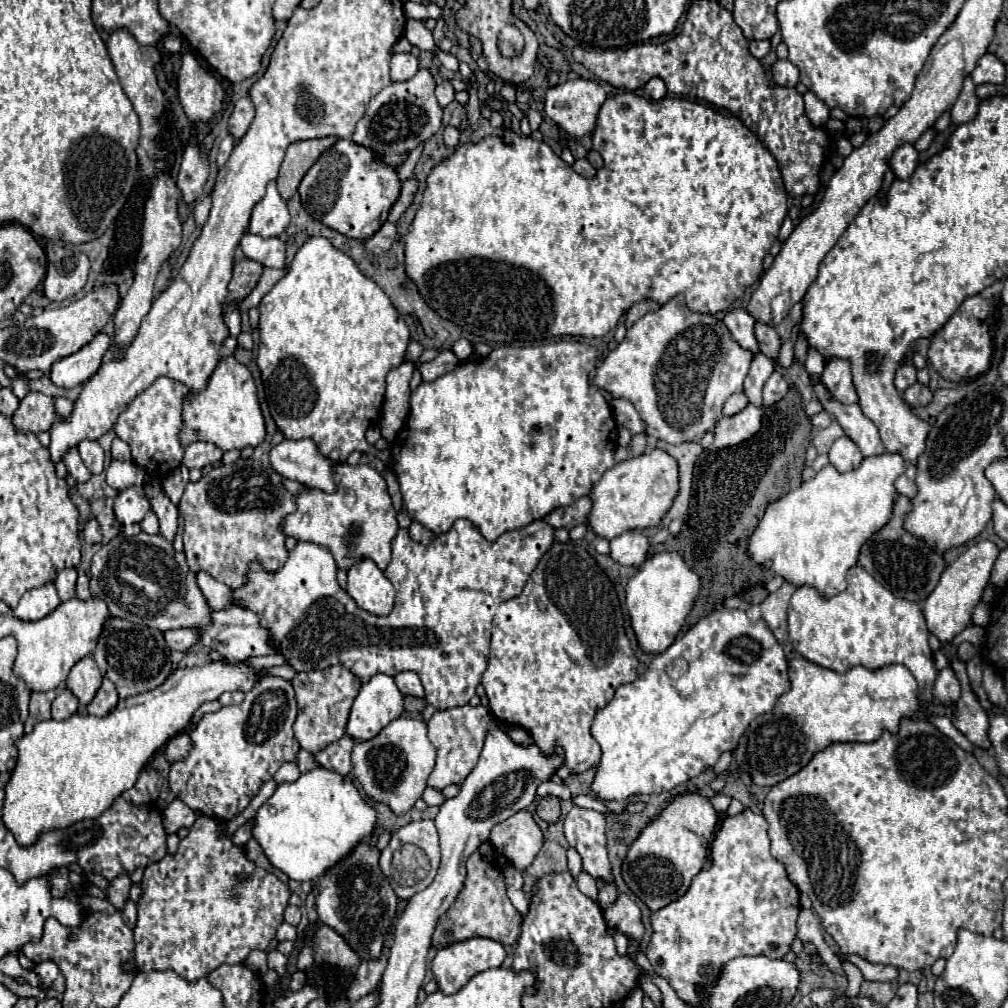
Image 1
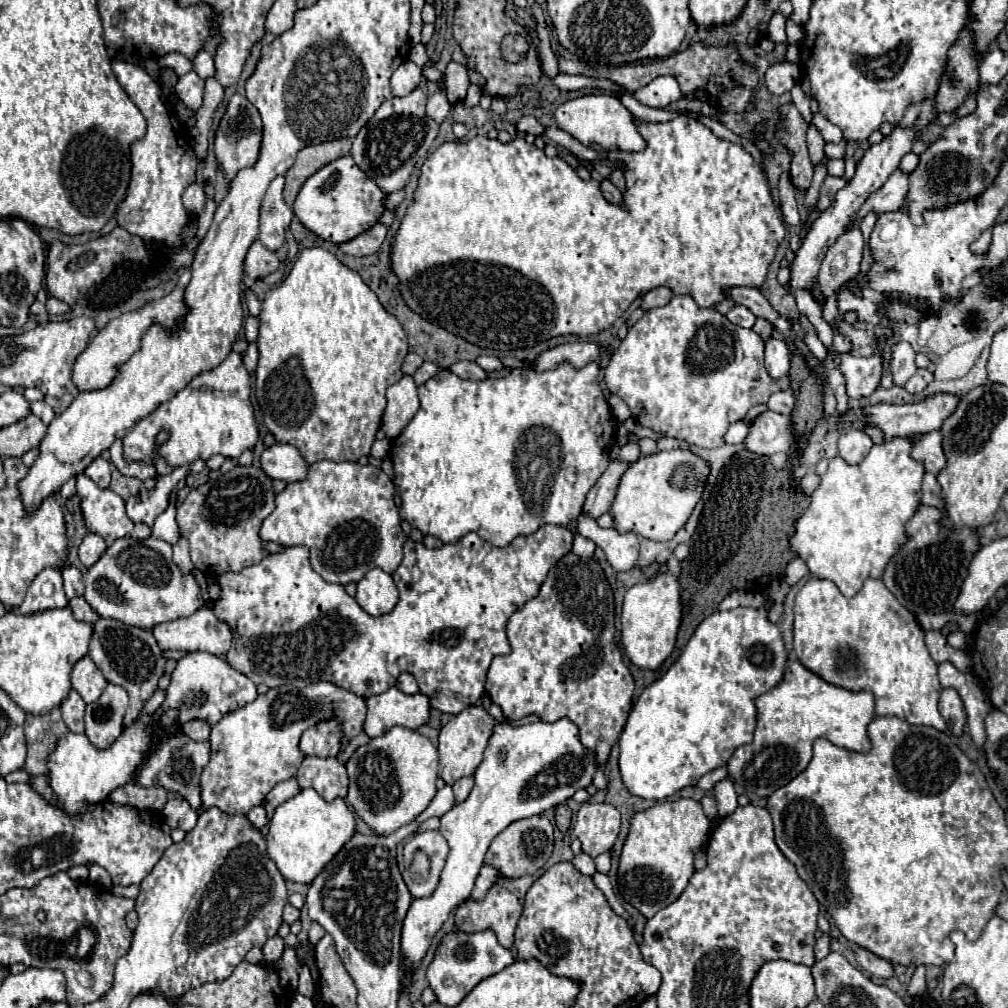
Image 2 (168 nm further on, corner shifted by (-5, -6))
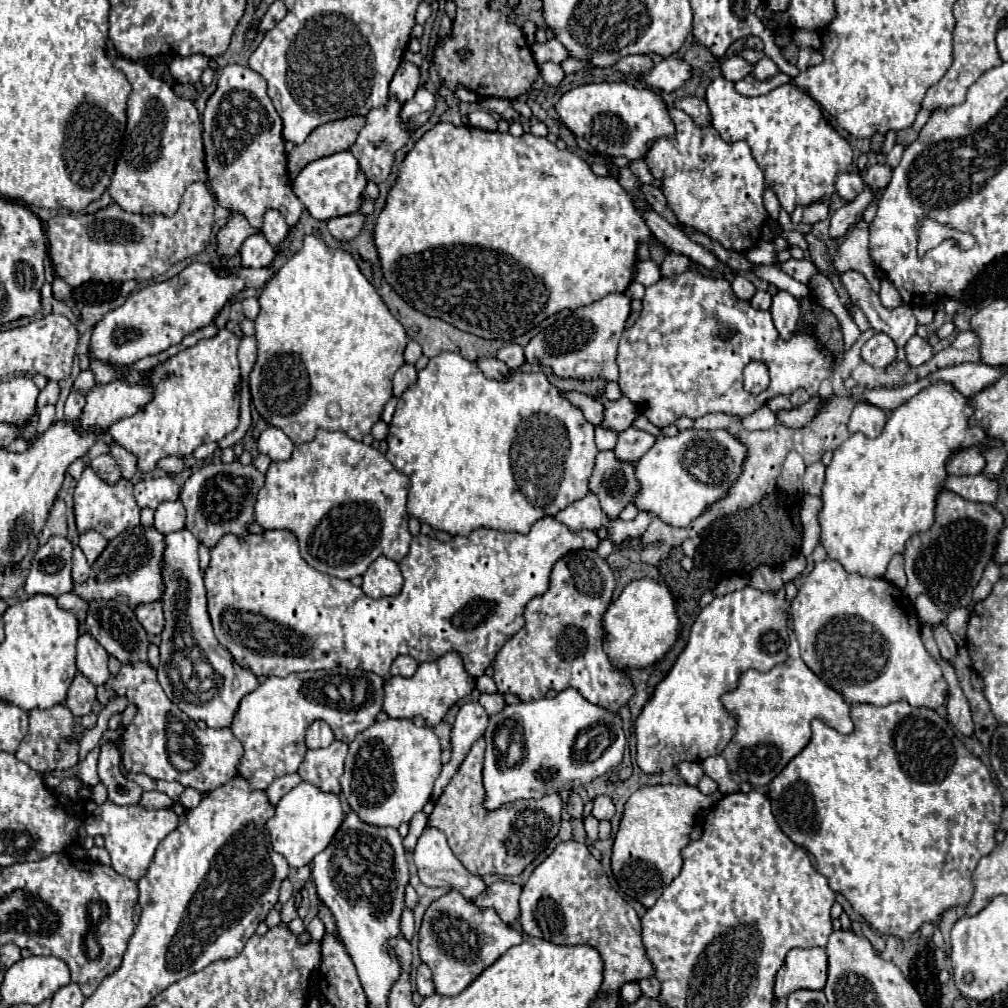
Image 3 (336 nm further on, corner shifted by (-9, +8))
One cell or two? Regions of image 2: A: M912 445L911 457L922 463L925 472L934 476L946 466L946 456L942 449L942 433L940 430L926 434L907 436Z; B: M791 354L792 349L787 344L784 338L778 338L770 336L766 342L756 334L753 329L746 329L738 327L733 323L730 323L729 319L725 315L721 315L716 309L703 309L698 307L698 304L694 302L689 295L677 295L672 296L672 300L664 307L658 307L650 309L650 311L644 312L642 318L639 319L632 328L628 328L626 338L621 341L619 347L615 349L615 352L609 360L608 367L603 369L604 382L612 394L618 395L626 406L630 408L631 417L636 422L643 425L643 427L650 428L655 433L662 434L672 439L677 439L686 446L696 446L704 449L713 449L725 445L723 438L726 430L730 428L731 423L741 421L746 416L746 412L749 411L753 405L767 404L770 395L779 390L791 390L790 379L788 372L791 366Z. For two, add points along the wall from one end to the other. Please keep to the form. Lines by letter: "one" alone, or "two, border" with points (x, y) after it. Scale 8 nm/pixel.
A: one
B: two, border (765, 342), (763, 364), (766, 372), (772, 379), (787, 376)

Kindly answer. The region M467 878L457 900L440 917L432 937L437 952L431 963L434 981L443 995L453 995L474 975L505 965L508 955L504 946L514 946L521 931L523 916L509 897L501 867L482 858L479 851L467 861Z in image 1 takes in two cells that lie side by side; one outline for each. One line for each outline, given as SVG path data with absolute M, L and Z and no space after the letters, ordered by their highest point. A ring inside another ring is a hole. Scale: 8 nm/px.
M479 851L469 857L466 866L467 878L463 890L452 907L437 922L432 937L432 946L446 947L470 937L487 937L504 946L514 946L520 935L523 916L507 897L501 867L493 860L484 860Z
M470 937L464 941L457 941L452 945L440 947L431 963L431 971L433 972L434 981L438 985L438 991L443 995L453 995L457 993L461 987L467 984L474 975L505 965L508 955L504 949L504 945L487 937Z

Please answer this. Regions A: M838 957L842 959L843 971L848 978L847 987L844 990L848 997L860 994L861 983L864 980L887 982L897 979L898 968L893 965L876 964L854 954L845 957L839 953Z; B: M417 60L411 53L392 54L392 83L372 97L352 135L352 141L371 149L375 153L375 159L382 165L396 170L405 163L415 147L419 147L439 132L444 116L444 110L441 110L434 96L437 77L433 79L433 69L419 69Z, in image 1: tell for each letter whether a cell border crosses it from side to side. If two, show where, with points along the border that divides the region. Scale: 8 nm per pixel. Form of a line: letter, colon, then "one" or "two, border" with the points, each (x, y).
A: two, border (842, 959), (845, 958), (852, 962), (865, 979)
B: two, border (418, 68), (414, 75), (406, 80), (392, 82)

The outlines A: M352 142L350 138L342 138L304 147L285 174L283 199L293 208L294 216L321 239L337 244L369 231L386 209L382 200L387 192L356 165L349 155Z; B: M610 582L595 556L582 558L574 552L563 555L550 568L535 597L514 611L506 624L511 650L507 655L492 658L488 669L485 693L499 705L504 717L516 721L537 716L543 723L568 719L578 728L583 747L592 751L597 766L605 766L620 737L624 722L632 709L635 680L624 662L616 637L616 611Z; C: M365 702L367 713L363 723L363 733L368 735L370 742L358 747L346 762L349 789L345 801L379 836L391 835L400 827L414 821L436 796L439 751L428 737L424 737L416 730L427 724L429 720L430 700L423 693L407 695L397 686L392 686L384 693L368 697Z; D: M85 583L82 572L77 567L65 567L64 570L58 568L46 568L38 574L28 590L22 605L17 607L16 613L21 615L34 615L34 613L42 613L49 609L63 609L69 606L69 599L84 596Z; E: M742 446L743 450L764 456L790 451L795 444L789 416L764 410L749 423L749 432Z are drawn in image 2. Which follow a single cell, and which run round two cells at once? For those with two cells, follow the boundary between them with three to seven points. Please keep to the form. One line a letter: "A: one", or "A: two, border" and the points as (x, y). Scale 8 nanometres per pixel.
A: two, border (348, 155), (339, 156), (316, 170), (301, 185), (293, 201), (293, 207)
B: one
C: two, border (415, 730), (406, 726), (395, 725), (380, 736), (370, 739)
D: two, border (61, 570), (62, 587), (68, 600)
E: one

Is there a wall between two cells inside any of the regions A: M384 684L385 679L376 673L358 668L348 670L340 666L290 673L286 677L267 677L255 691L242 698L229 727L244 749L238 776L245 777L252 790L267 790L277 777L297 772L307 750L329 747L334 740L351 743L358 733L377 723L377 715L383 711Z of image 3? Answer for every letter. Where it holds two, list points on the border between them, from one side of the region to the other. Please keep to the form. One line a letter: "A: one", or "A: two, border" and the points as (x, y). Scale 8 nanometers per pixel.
A: two, border (335, 739), (331, 729), (321, 719), (314, 720), (305, 731), (304, 744), (307, 749)

